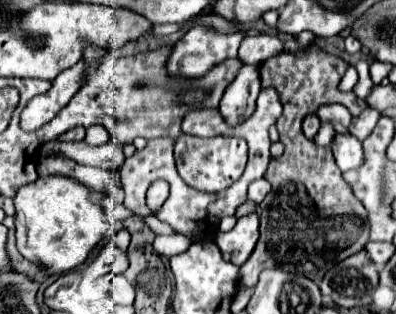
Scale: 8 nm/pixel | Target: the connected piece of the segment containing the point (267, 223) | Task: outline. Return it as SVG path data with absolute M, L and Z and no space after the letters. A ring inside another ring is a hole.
M312 49L304 57L290 53L276 55L276 59L268 59L268 63L260 65L262 87L274 87L284 105L284 113L276 127L286 151L282 157L272 159L264 175L272 183L272 191L260 203L260 239L248 261L240 267L240 281L250 289L258 283L264 269L276 269L278 265L286 273L304 275L320 283L326 271L356 251L362 251L368 241L366 209L336 167L332 149L318 147L302 133L304 115L316 111L320 105L340 103L348 107L352 115L368 107L368 103L358 99L352 91L342 93L338 89L348 67L344 59L318 49Z

